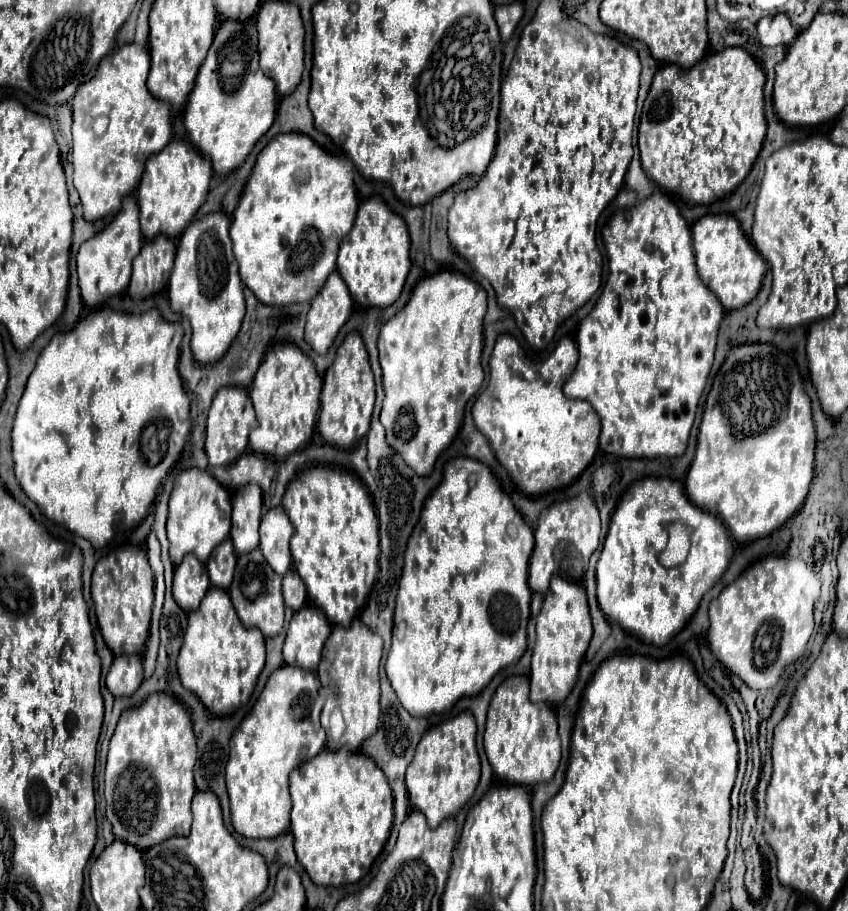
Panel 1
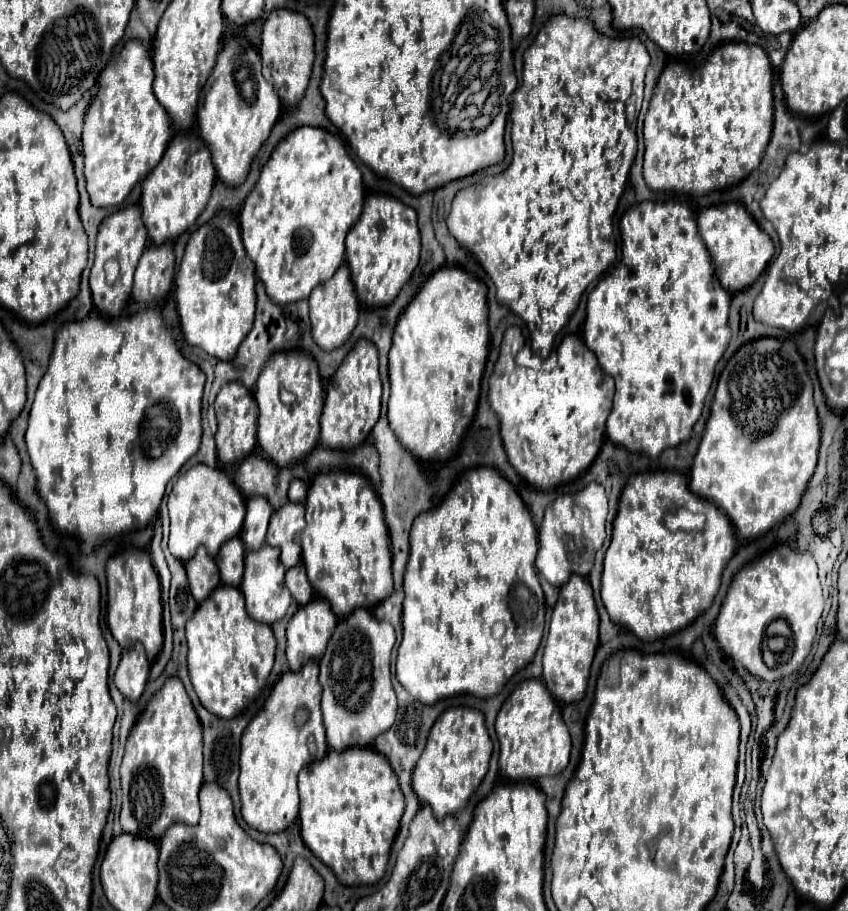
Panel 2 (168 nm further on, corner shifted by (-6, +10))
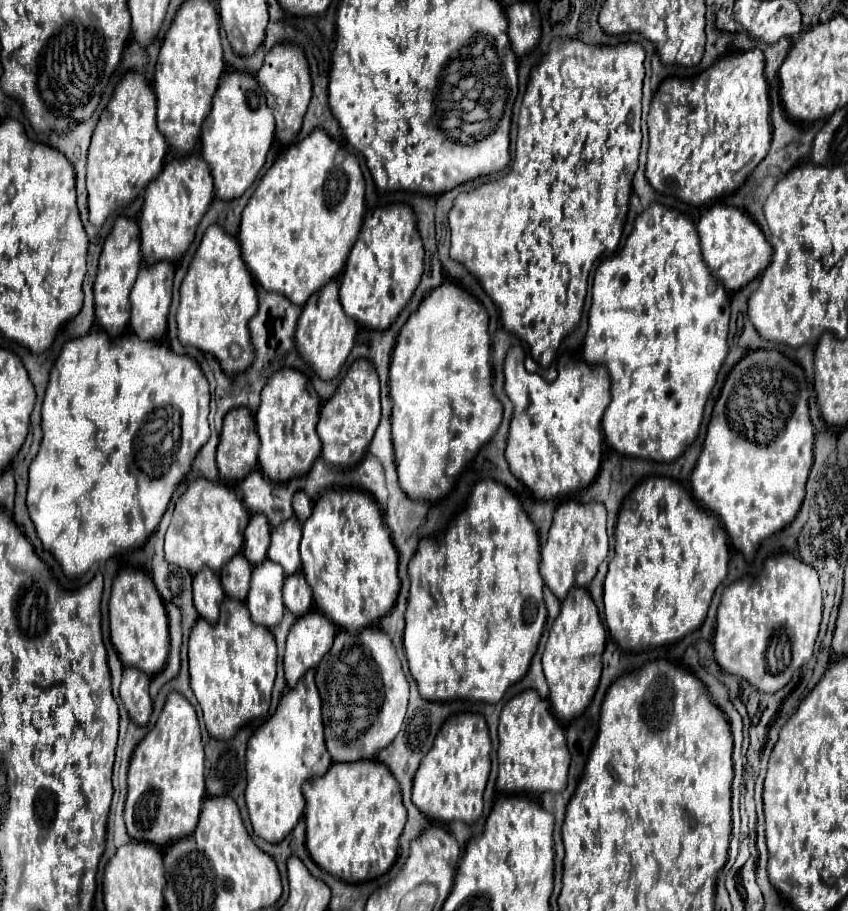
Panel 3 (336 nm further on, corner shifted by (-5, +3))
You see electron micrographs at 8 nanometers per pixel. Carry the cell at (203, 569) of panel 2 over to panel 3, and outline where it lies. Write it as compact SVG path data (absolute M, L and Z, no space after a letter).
M203 568L193 578L193 602L203 620L215 624L219 618L219 606L225 598L219 576L211 568Z

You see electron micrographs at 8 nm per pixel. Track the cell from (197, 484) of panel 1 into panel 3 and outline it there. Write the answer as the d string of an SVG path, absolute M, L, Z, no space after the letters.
M193 480L185 494L179 498L173 520L165 534L165 558L179 568L189 572L199 572L203 566L219 572L225 562L229 562L243 548L245 528L249 524L249 512L241 504L233 488L225 484L215 484L209 480Z

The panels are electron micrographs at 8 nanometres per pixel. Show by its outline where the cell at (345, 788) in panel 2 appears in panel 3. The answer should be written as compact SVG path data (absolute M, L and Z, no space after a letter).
M379 760L333 764L325 776L305 782L307 850L329 874L343 882L383 876L397 858L407 812L395 776Z

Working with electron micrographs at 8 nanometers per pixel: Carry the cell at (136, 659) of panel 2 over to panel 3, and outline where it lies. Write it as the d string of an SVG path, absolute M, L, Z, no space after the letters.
M135 668L123 670L123 682L121 682L121 702L129 714L129 718L137 726L145 726L149 722L153 702L149 702L149 682L151 678L143 672L137 672Z

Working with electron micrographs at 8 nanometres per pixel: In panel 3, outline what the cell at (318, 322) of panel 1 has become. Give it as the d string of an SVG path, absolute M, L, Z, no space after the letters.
M331 280L321 290L317 290L303 306L295 328L295 346L299 356L315 370L315 374L325 382L331 382L345 364L355 344L355 334L357 334L357 322L345 316L339 302L339 284L337 280Z

